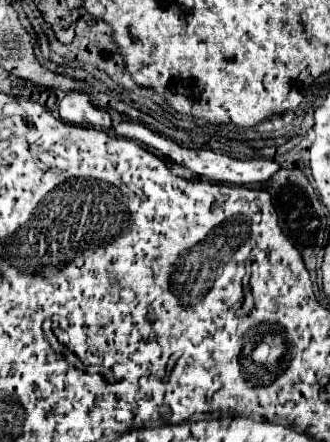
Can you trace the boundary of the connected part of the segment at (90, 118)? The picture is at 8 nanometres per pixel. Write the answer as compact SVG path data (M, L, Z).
M68 92L60 102L60 118L66 124L76 126L94 126L94 128L111 127L111 119L104 110L98 110L90 104L90 98L80 92Z

